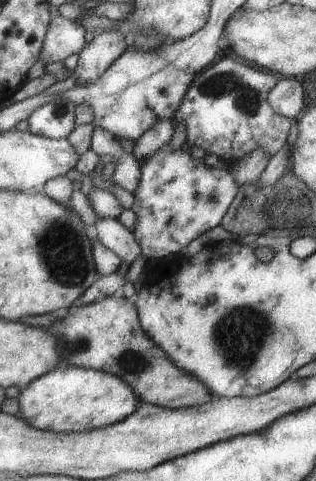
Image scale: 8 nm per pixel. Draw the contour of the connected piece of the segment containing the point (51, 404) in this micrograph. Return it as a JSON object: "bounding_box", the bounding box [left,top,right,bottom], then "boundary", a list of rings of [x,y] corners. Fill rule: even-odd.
{"bounding_box":[17,363,142,433],"boundary":[[[67,363],[32,381],[17,398],[21,405],[20,417],[31,427],[61,433],[93,431],[115,425],[131,417],[142,402],[123,378],[107,371],[69,366]]]}

